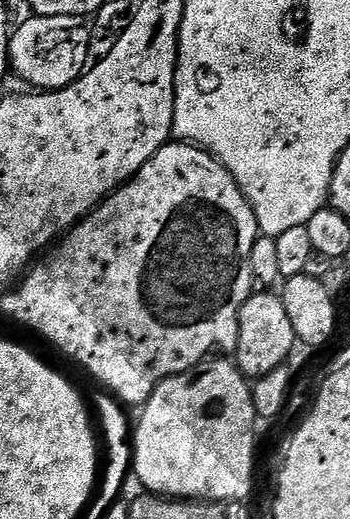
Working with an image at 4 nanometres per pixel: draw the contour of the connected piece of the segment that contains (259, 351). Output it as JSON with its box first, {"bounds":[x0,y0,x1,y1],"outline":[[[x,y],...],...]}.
{"bounds":[233,293,297,381],"outline":[[[275,293],[251,294],[239,314],[237,345],[233,359],[235,366],[248,380],[254,381],[273,373],[273,369],[284,366],[294,347],[297,347],[297,340],[293,333],[293,324],[289,321],[289,313],[285,313],[282,298]]]}

